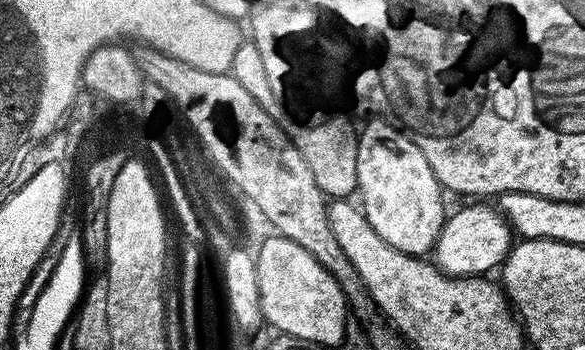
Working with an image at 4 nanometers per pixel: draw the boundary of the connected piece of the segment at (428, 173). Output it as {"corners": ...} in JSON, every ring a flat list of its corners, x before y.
{"corners":[[371,118,359,132,357,146,357,196,360,196,363,214,369,226,389,242,397,250,410,256,426,257,435,247,435,239,443,229,445,211,443,212,444,189,440,188,433,170,429,170,429,162,425,162,425,154,413,146,413,142,403,132,399,132,386,120]]}

